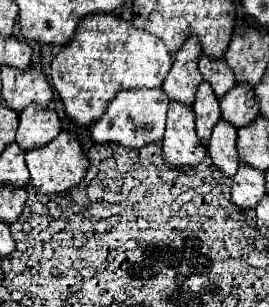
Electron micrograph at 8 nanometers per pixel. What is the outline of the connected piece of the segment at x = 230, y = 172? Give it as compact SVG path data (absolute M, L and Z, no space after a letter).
M220 119L214 129L212 137L208 139L208 151L214 161L214 165L226 175L234 177L238 169L238 151L236 151L236 127Z

